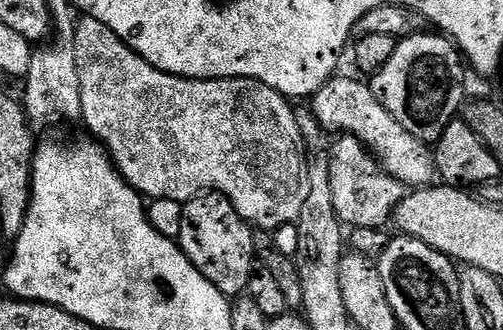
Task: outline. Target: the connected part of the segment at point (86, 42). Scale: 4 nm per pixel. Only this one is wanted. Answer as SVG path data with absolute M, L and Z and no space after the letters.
M84 17L76 24L74 37L74 57L78 61L78 81L82 93L82 113L80 119L85 123L91 134L102 144L105 151L112 158L120 176L129 183L133 189L149 200L169 199L180 204L185 204L195 195L201 193L215 193L225 195L234 205L234 209L253 228L275 232L277 227L287 223L296 223L302 213L302 205L306 205L306 197L310 197L310 181L308 180L308 150L304 147L302 133L298 129L296 111L293 104L265 83L253 79L183 79L160 71L150 65L138 53L134 53L120 40L118 33L106 29L102 21Z

